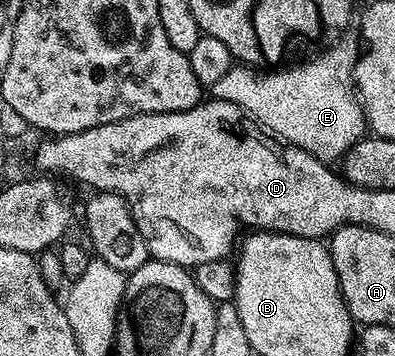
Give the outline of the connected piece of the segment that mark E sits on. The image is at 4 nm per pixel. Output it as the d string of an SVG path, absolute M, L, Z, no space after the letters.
M346 35L319 52L322 53L319 57L295 69L259 71L254 67L232 67L224 79L212 86L212 97L215 101L236 103L236 107L243 109L248 117L257 121L267 134L273 135L279 142L295 145L316 159L334 163L362 140L367 128L354 82L354 65L359 52L359 42Z

